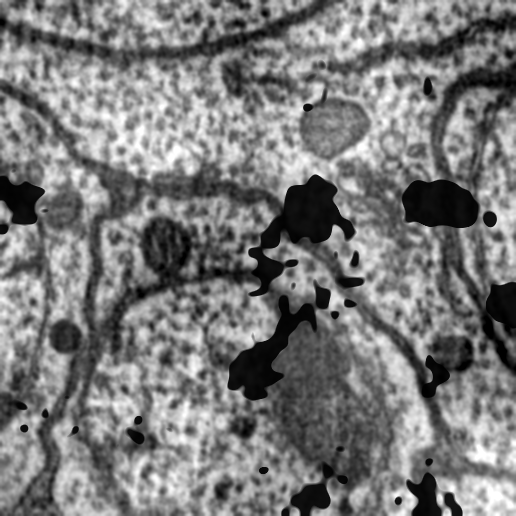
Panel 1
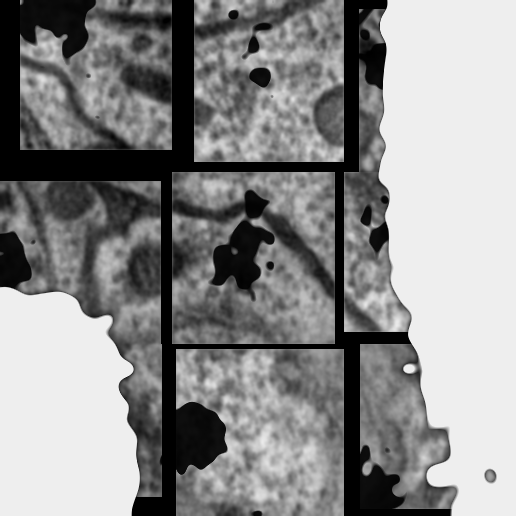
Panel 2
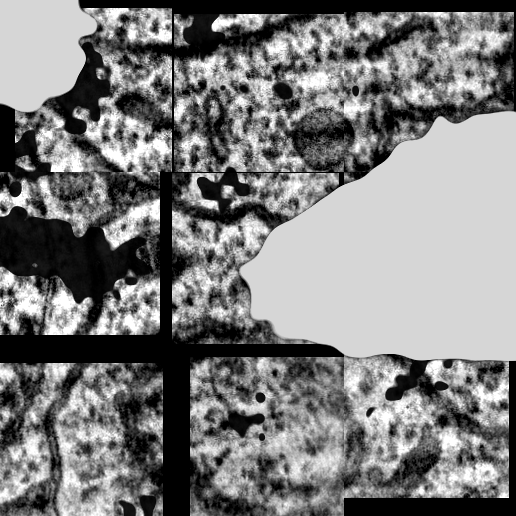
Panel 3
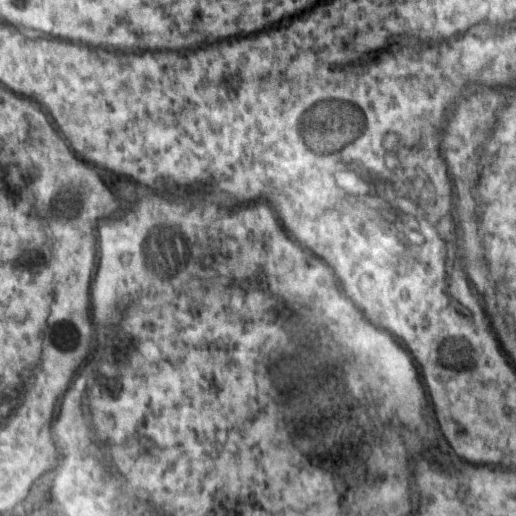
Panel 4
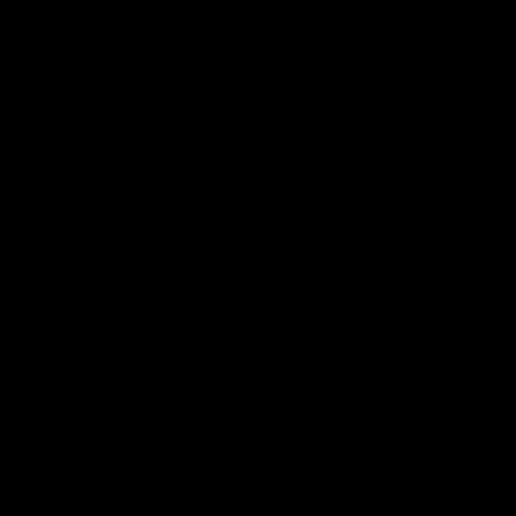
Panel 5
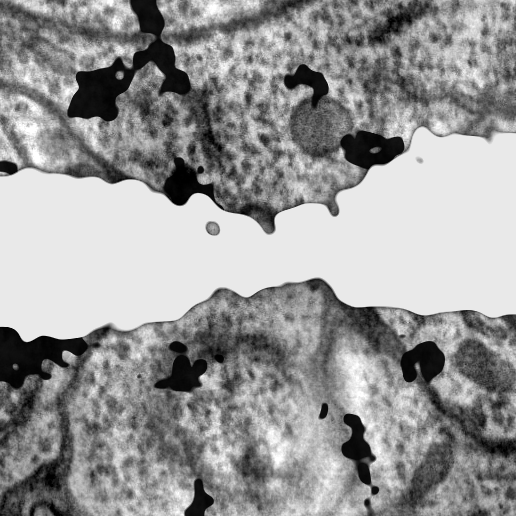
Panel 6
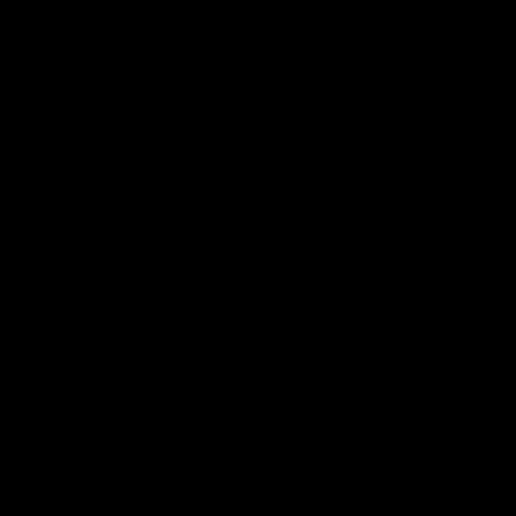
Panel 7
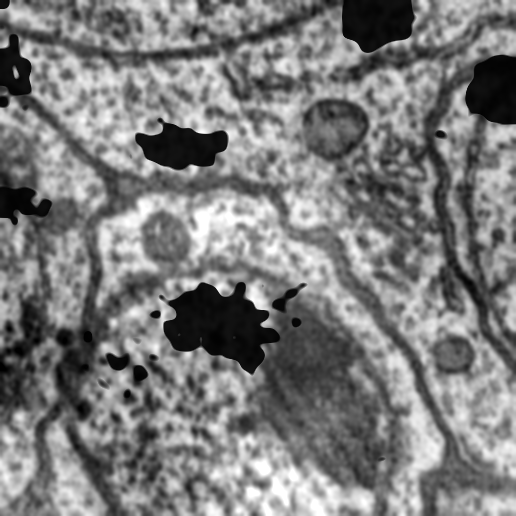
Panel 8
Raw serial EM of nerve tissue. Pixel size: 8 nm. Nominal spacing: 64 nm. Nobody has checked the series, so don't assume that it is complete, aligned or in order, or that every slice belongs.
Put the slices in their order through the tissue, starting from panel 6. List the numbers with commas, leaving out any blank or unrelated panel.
6, 3, 2, 4, 1, 8

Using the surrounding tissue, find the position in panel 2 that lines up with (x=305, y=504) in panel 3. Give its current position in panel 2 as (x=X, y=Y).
(x=290, y=496)

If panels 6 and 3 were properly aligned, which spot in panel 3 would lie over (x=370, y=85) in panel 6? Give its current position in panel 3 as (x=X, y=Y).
(x=368, y=96)

